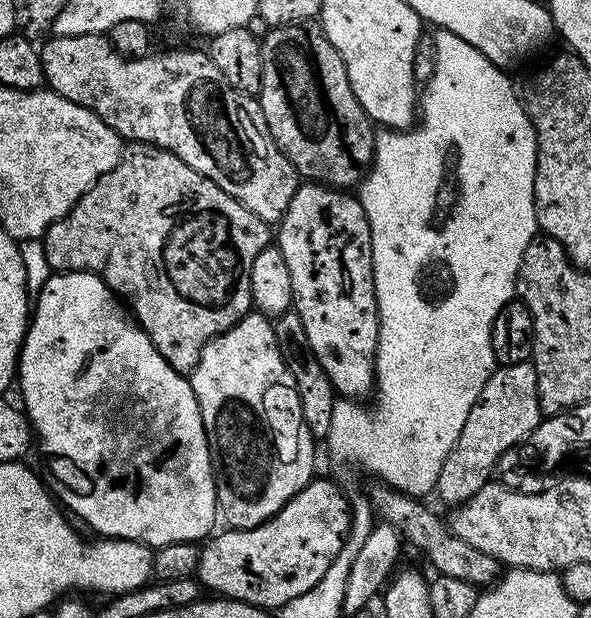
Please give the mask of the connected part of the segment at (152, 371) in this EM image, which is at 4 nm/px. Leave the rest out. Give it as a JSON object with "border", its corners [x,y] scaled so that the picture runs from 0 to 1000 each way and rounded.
{"border":[[[107,440],[103,443],[86,443],[78,460],[68,469],[63,484],[59,484],[54,492],[54,510],[49,513],[44,544],[37,549],[37,560],[30,573],[27,628],[29,621],[32,631],[37,633],[37,647],[34,646],[36,659],[44,668],[46,680],[51,681],[51,691],[56,704],[61,707],[61,725],[66,725],[66,728],[71,730],[71,738],[78,743],[78,757],[85,762],[85,777],[81,770],[83,794],[95,804],[100,817],[110,819],[120,830],[125,827],[127,832],[132,833],[156,859],[159,859],[159,864],[164,864],[173,871],[191,871],[195,874],[237,874],[242,880],[252,880],[255,888],[261,890],[277,885],[279,880],[296,880],[298,877],[335,877],[357,866],[359,856],[355,856],[355,853],[360,851],[362,840],[371,840],[372,835],[372,824],[369,820],[369,790],[362,785],[362,748],[355,743],[355,723],[352,722],[349,697],[345,696],[345,683],[338,676],[338,657],[332,650],[332,638],[325,631],[320,613],[316,613],[310,604],[299,602],[291,592],[284,592],[284,586],[271,573],[271,566],[264,566],[264,560],[254,552],[247,536],[222,516],[215,500],[203,490],[201,481],[188,472],[184,463],[179,461],[168,447],[159,447],[154,440]]]}

